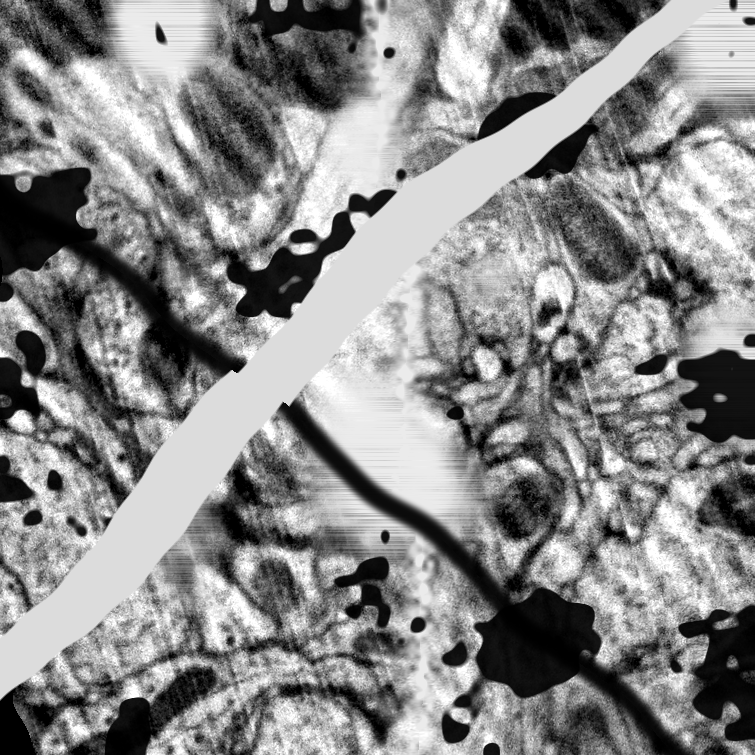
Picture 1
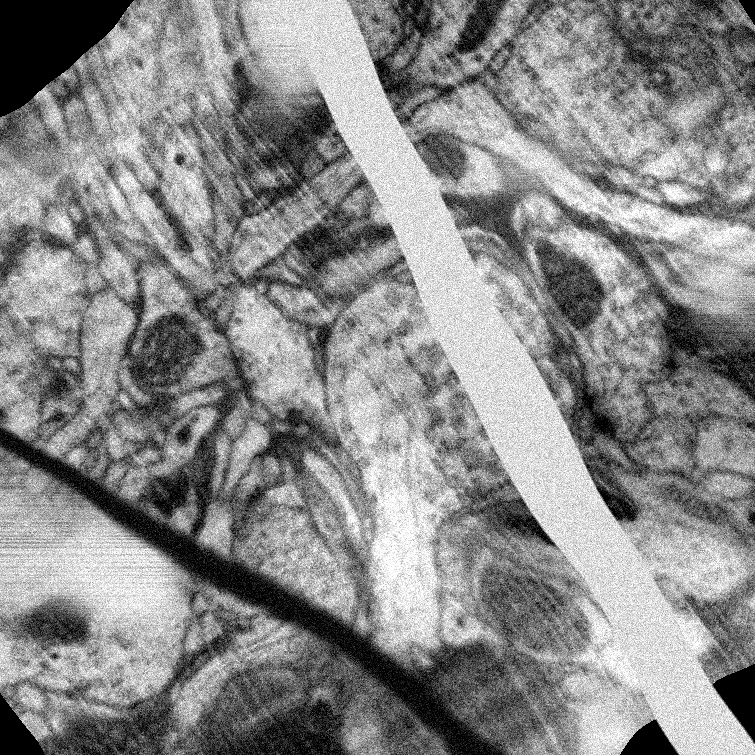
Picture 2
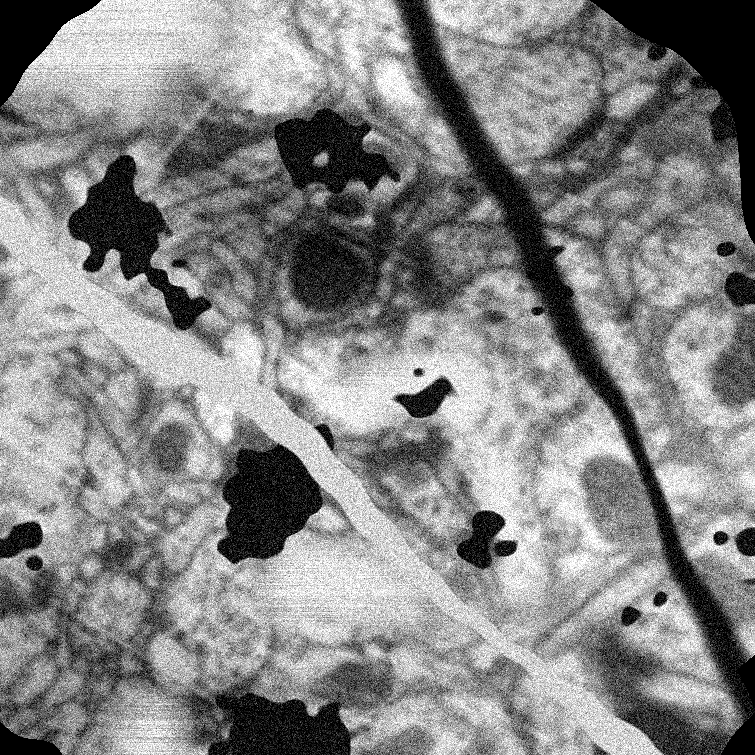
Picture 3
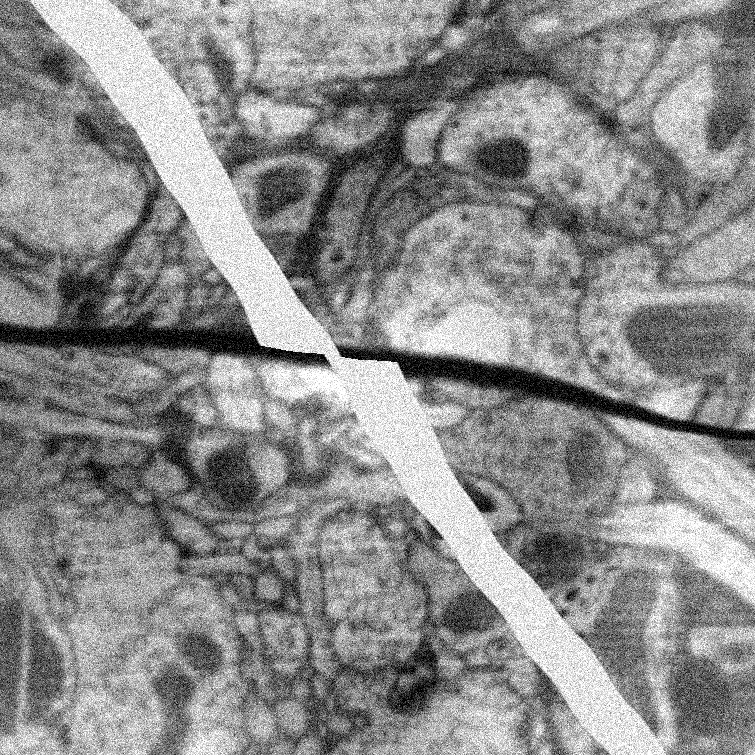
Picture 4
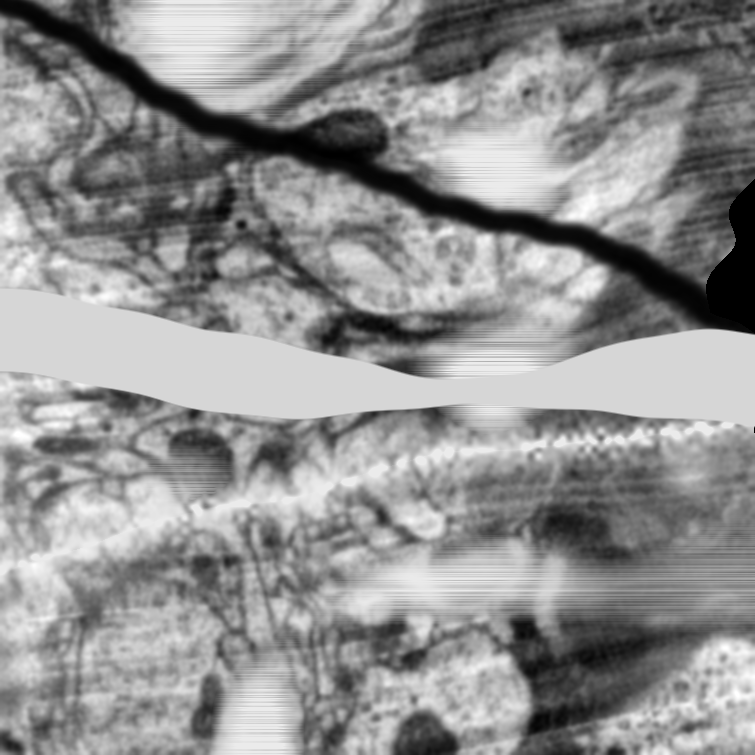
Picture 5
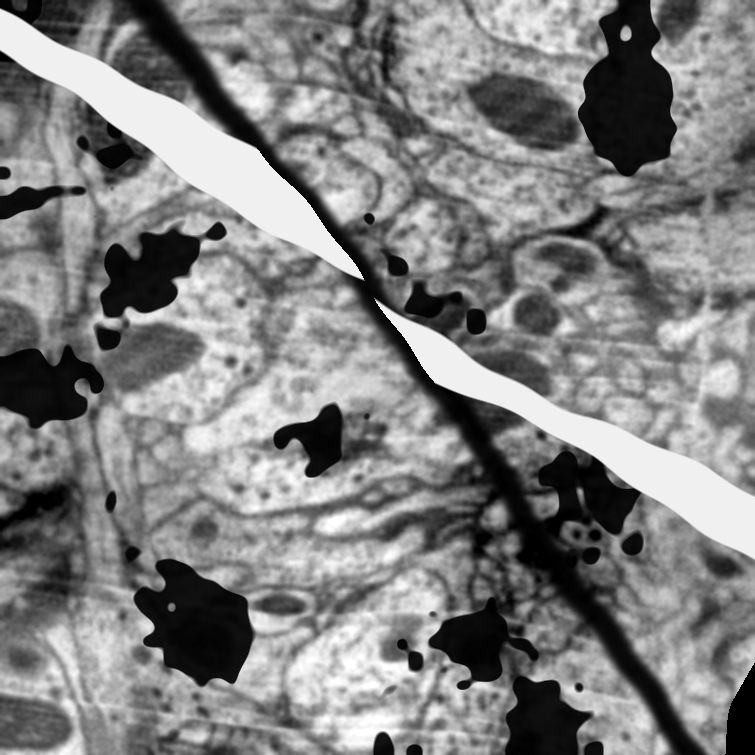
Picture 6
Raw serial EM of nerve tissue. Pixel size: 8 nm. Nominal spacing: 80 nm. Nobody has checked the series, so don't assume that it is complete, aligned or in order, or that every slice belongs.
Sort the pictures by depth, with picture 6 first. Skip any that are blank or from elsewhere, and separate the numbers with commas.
6, 3, 4, 1, 2, 5

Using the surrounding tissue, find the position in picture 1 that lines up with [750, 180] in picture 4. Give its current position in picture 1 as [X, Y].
[81, 140]

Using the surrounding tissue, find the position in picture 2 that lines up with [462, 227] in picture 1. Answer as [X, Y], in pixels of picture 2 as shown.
[318, 596]

